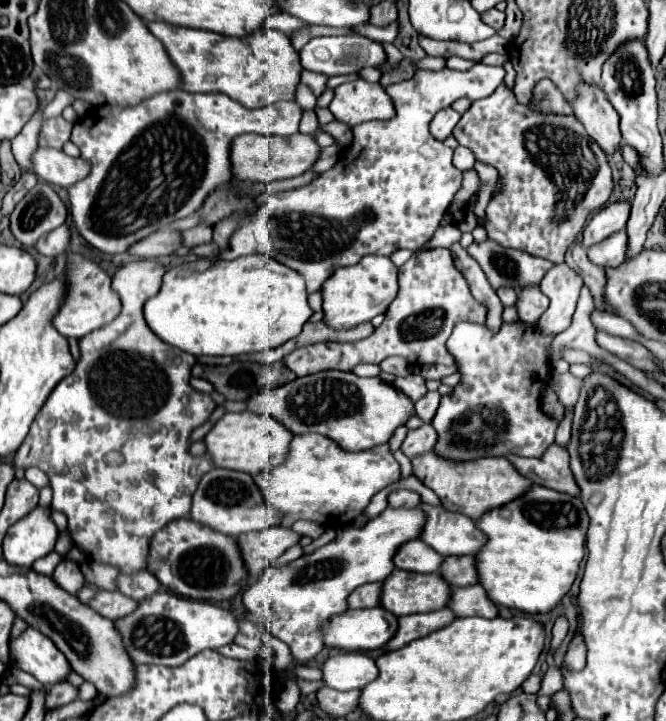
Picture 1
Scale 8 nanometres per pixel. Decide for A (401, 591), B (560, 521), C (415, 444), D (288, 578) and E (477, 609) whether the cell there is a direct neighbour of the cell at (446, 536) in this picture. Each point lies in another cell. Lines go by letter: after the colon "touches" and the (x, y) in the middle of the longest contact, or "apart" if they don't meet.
A: apart
B: touches (483, 533)
C: apart
D: touches (423, 522)
E: apart

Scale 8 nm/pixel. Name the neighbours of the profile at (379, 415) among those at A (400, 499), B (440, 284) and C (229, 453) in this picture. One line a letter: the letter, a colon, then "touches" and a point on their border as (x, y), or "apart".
A: apart
B: touches (325, 370)
C: touches (272, 417)

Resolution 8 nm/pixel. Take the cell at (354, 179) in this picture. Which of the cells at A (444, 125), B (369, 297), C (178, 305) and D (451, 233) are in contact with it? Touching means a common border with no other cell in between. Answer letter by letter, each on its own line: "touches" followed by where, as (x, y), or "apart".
A: touches (431, 124)
B: touches (352, 264)
C: touches (276, 260)
D: touches (429, 238)

